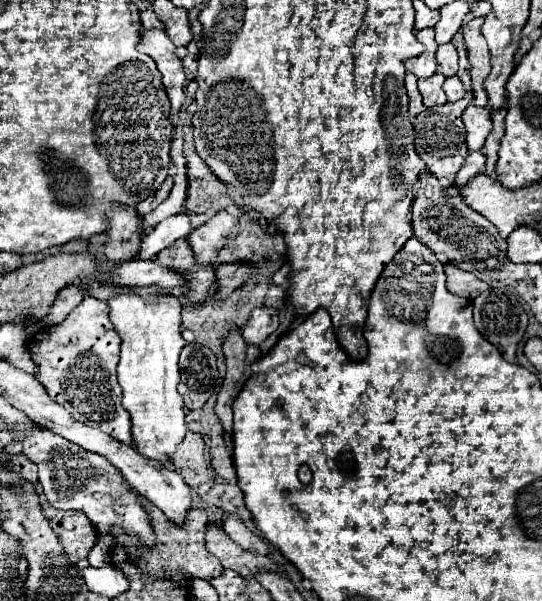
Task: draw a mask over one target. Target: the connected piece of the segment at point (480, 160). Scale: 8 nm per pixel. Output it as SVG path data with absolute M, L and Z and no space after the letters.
M476 150L476 152L470 152L468 158L464 160L460 172L458 172L458 178L456 178L456 184L462 188L470 178L474 178L476 174L484 172L484 166L486 166L486 154L482 150Z

